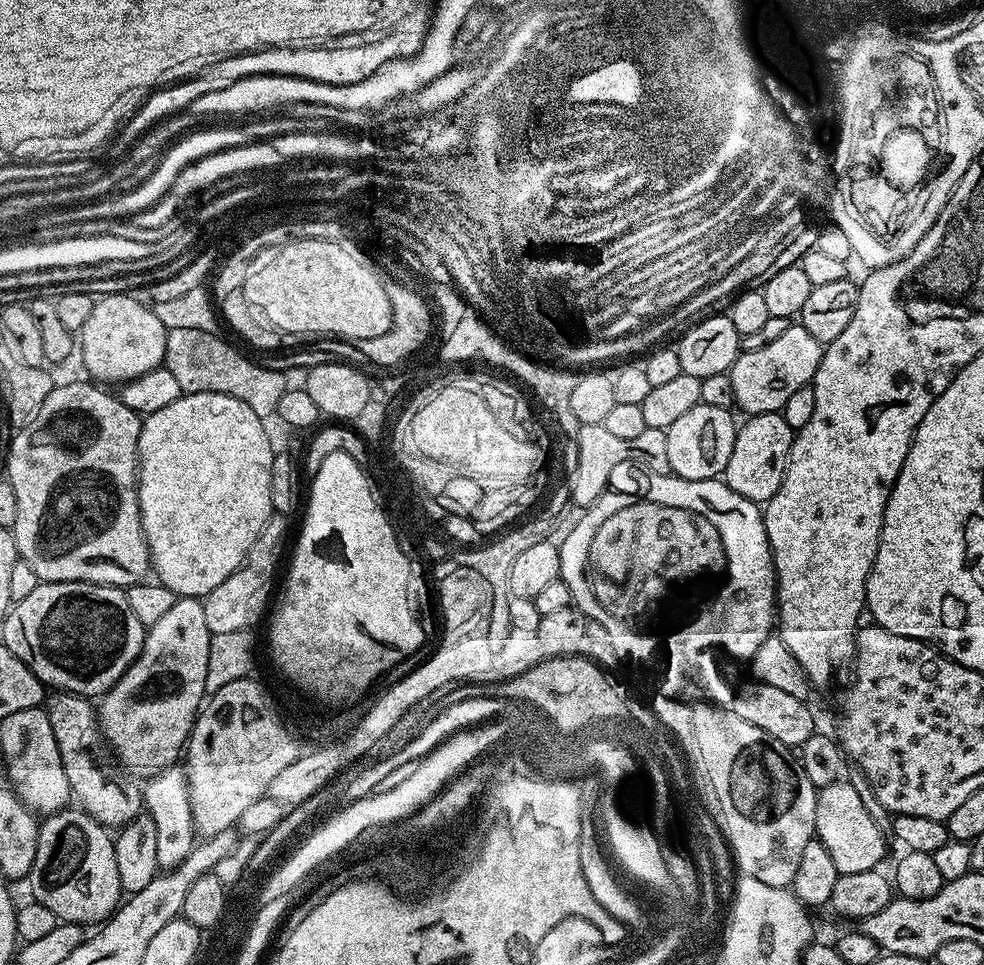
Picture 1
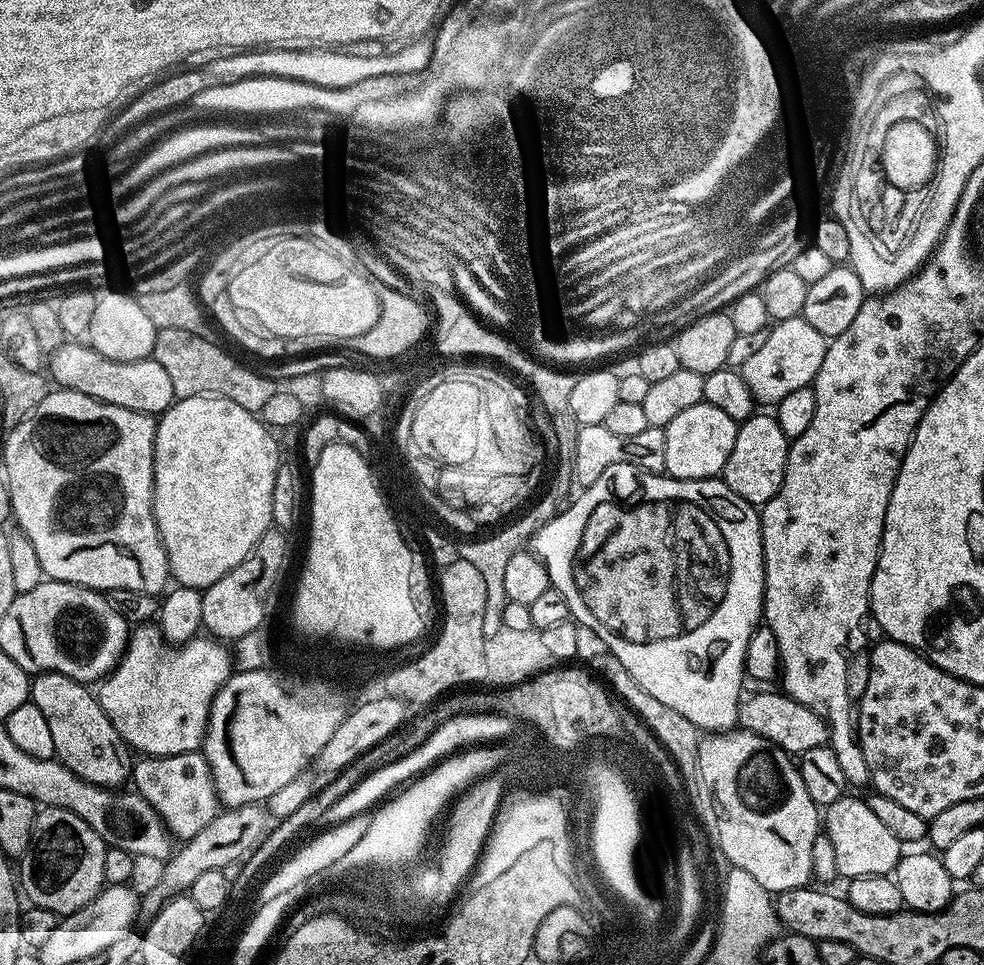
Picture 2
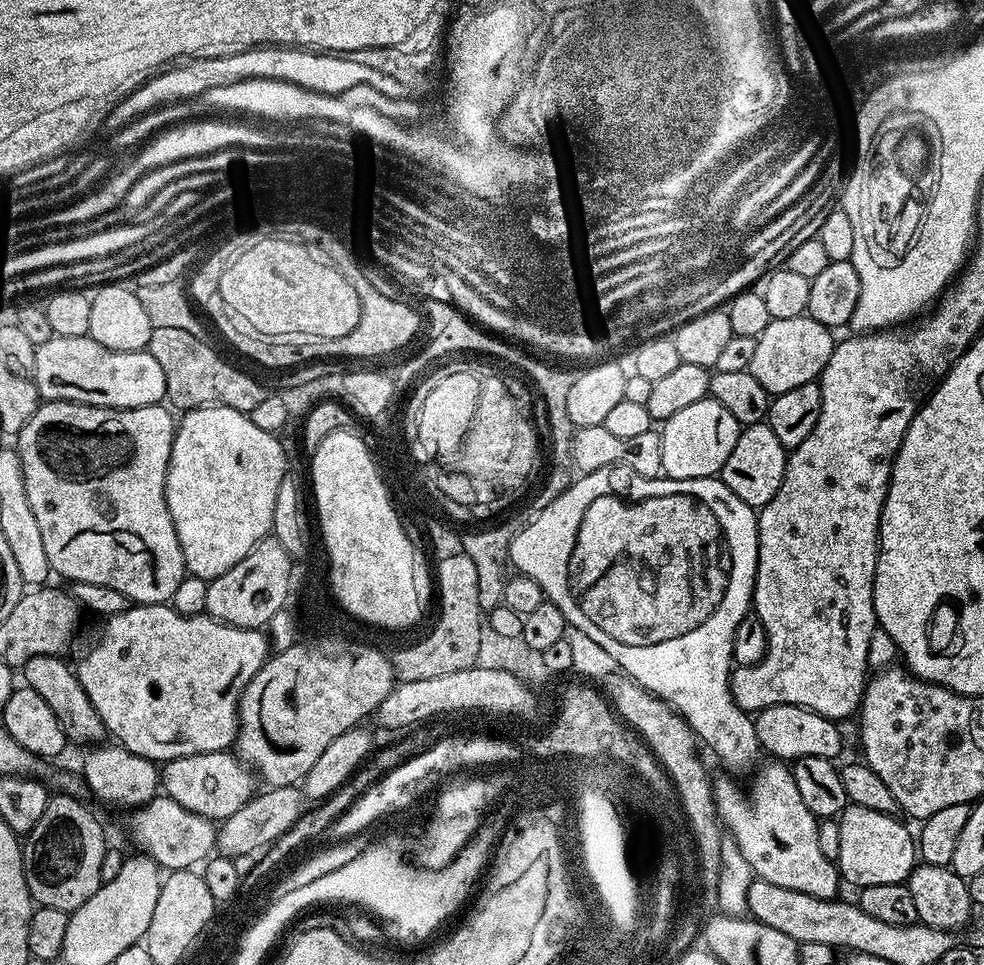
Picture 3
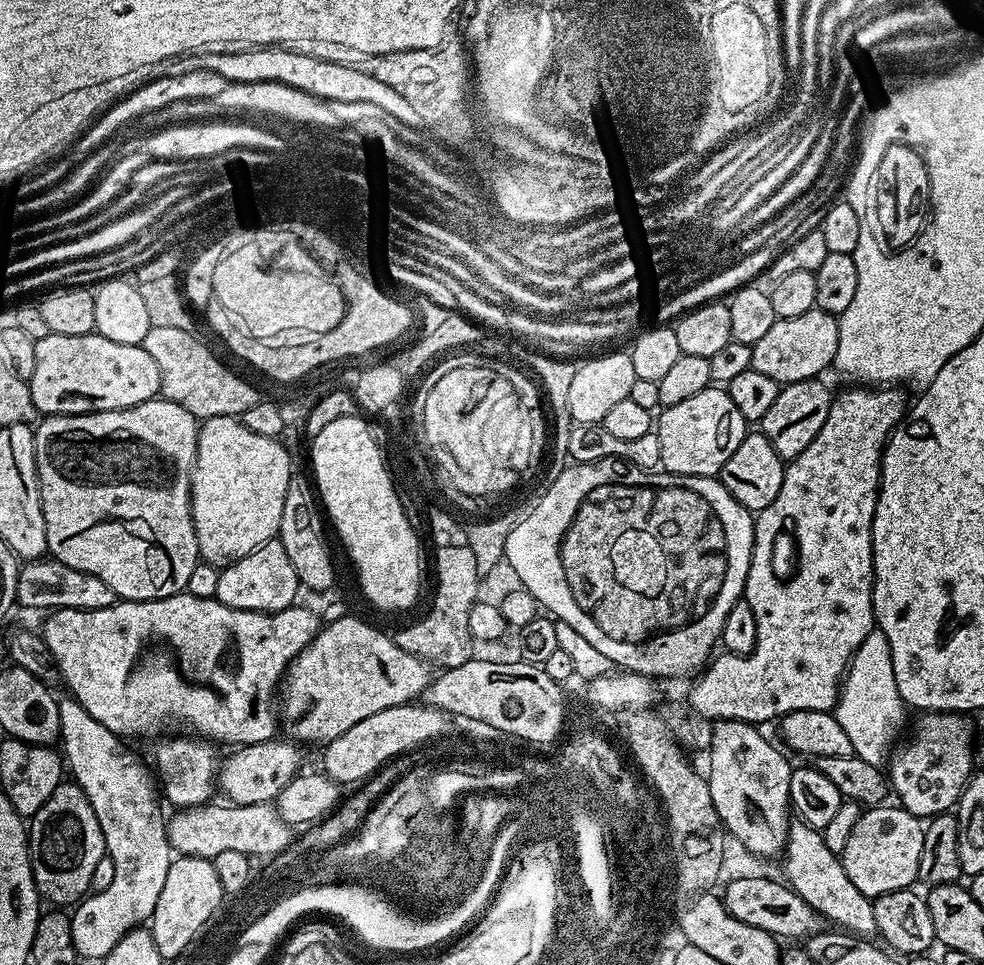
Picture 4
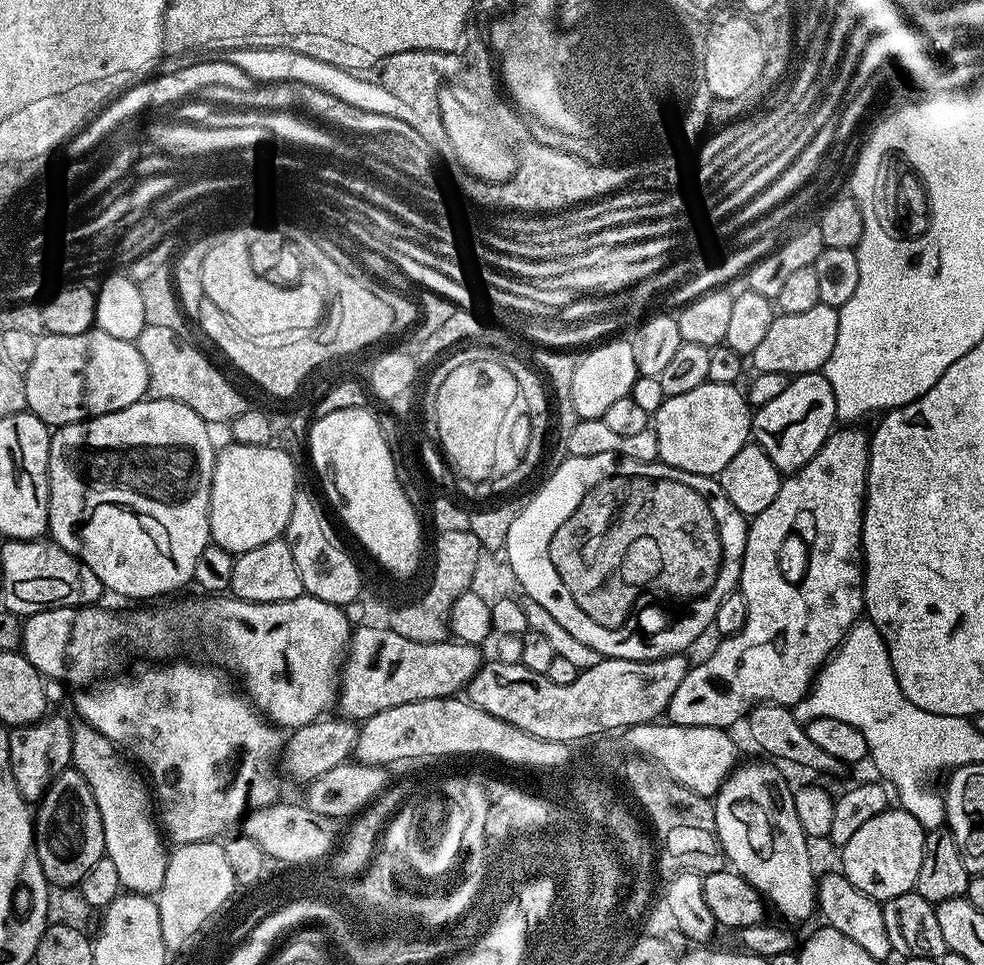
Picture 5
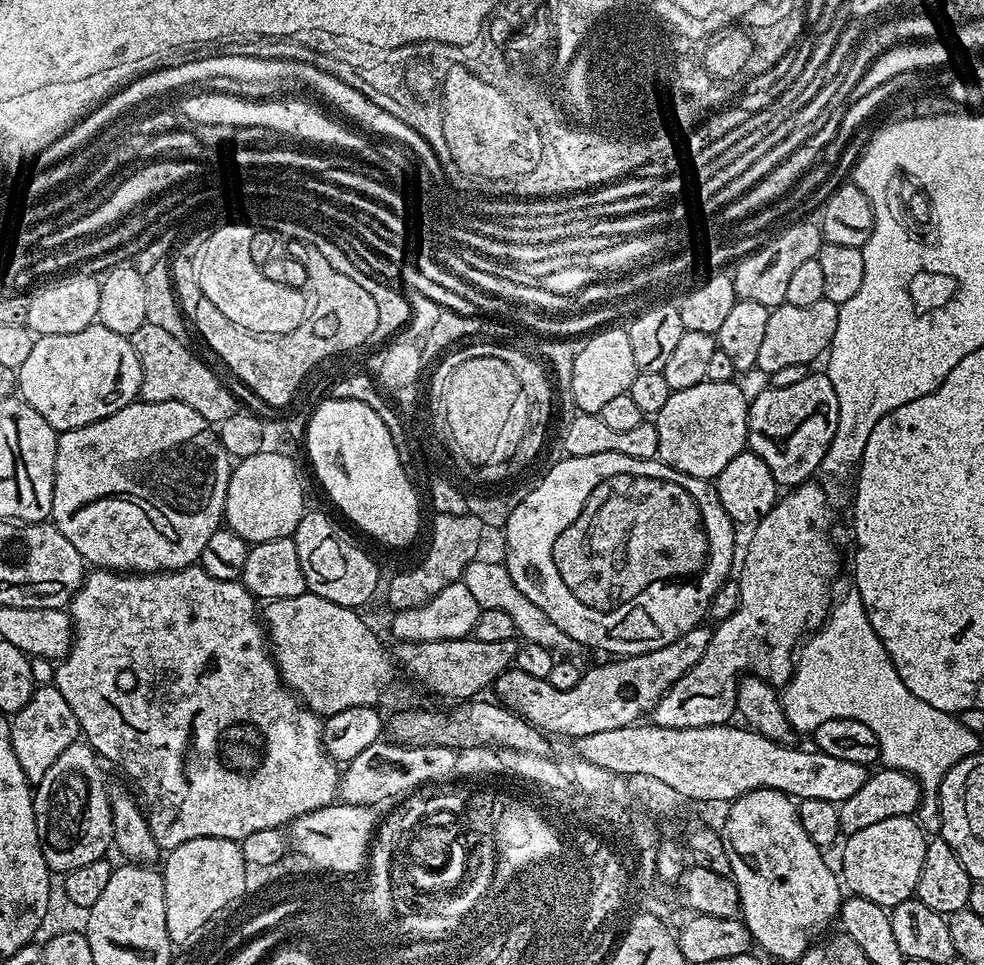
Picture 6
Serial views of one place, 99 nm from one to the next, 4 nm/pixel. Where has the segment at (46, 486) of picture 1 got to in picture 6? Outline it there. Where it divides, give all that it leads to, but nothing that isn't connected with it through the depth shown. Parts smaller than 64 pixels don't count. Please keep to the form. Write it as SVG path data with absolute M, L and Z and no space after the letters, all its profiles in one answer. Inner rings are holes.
M133 402L122 410L110 414L93 424L62 432L56 438L56 461L54 462L54 502L52 503L51 523L55 524L66 538L82 554L89 565L100 570L111 570L125 574L151 574L154 572L176 572L179 568L195 565L199 561L206 542L210 542L210 534L214 534L224 524L224 507L226 506L226 490L232 477L233 461L228 451L222 446L217 429L208 423L198 410L188 412L190 406L180 408L182 402L154 402L145 404Z

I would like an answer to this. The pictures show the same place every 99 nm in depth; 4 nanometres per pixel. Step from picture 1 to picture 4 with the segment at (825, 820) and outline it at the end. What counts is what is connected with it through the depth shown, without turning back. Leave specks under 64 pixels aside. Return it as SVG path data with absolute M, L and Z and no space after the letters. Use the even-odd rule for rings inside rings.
M872 806L861 811L842 853L844 869L863 896L875 898L894 890L912 888L918 880L924 824L921 817L899 806Z

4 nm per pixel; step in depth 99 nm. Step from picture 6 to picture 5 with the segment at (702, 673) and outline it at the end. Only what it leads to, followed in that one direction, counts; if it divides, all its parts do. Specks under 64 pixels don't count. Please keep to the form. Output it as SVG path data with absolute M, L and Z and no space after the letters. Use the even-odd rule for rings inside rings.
M844 426L839 430L833 431L832 435L828 437L828 441L822 446L822 450L818 450L818 454L814 454L814 458L810 458L810 462L806 462L806 466L802 466L797 472L785 475L780 482L780 489L778 494L774 498L774 502L770 502L770 506L766 506L766 510L762 510L762 514L751 517L748 525L746 538L746 546L744 547L744 561L740 567L740 579L738 581L738 590L746 598L746 606L748 607L748 617L746 618L746 626L742 626L740 632L735 632L733 636L725 636L719 642L716 652L712 652L708 657L705 658L701 664L693 663L688 669L688 673L682 682L678 685L678 690L675 691L674 696L670 698L669 706L666 711L666 716L669 721L678 726L706 726L707 728L722 728L725 730L731 729L731 724L736 724L745 719L748 713L758 704L783 704L785 706L796 705L803 696L808 695L808 691L812 688L812 681L816 679L816 673L824 667L824 663L828 660L829 656L839 648L840 643L848 637L848 632L856 621L861 619L862 613L864 612L864 497L868 495L868 445L870 443L870 436L867 431L859 432L859 427L856 426Z

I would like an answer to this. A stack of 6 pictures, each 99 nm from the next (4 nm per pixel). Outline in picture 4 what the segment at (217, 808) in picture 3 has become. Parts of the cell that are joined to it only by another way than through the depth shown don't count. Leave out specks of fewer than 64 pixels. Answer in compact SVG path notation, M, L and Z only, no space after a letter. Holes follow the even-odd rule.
M281 738L261 744L246 744L235 749L218 772L218 788L233 804L266 804L275 801L285 786L301 771L300 752Z

